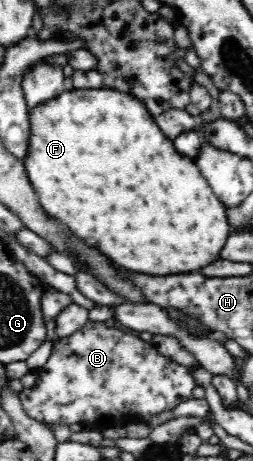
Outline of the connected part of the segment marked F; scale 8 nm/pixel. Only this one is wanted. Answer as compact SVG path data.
M104 86L74 88L31 109L30 141L23 164L48 215L127 270L159 276L195 273L221 259L221 248L231 234L226 205L212 192L194 159L175 149L145 103L133 95Z

